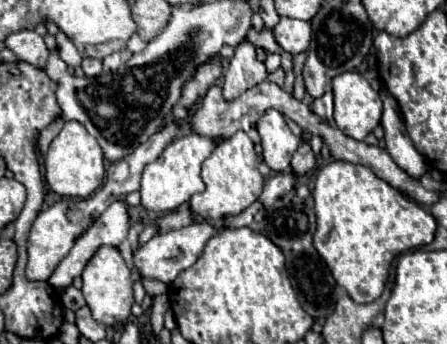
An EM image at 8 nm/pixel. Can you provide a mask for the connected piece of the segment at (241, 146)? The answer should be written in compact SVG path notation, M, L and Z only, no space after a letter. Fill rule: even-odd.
M238 131L226 141L220 141L212 155L202 163L202 181L206 183L206 191L196 193L190 199L192 213L204 219L222 219L224 215L238 215L246 207L250 207L262 193L264 177L258 171L258 153L254 143L244 131Z

